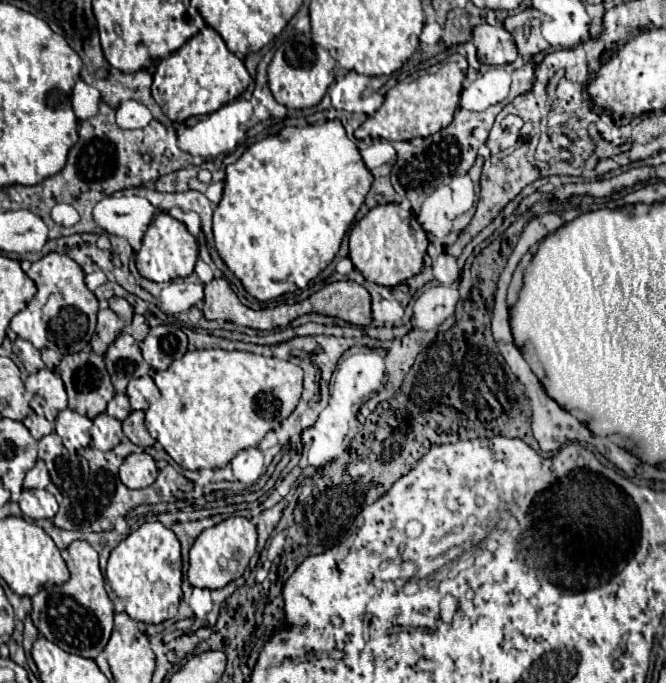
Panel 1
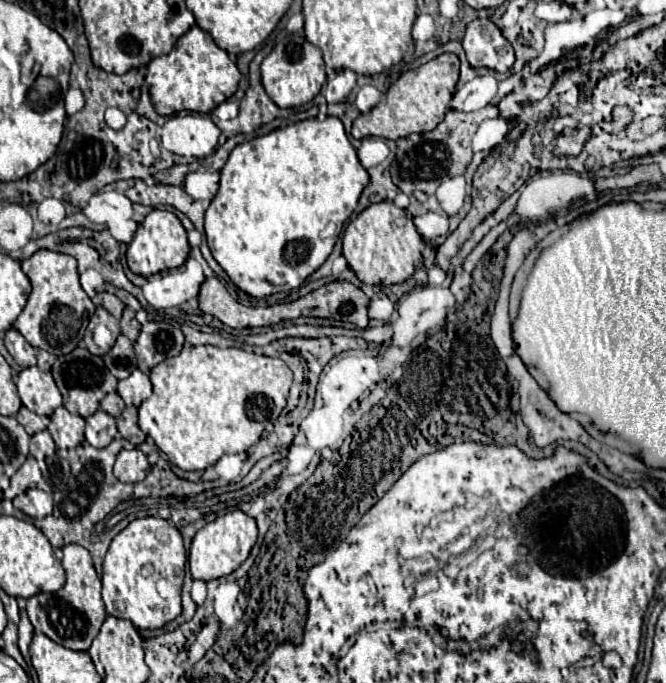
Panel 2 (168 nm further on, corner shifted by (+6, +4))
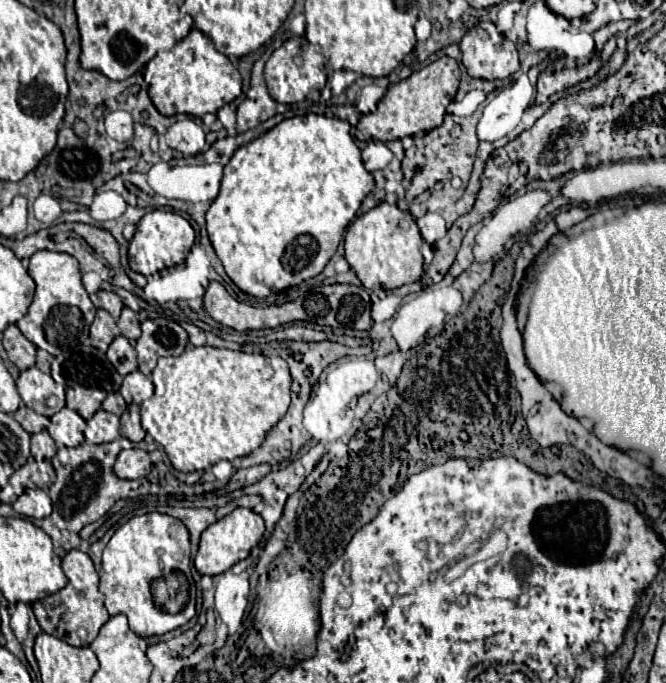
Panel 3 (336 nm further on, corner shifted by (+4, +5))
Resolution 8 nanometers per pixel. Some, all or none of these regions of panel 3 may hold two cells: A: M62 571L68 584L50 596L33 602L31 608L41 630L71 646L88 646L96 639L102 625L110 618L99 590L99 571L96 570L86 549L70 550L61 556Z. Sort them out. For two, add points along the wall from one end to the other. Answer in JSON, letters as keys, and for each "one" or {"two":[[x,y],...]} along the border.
{"A":"one"}

